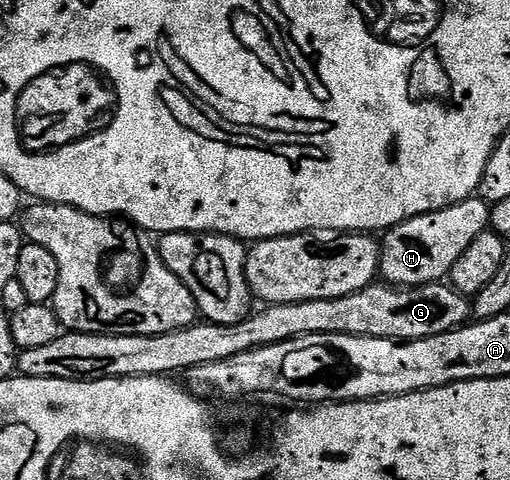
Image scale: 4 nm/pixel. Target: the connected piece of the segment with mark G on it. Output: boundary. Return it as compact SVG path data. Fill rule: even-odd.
M431 282L425 286L373 284L341 298L265 305L260 309L242 323L223 326L200 320L195 326L158 336L64 332L58 340L54 340L54 344L19 351L18 370L26 378L57 378L75 382L97 382L103 378L155 378L176 376L198 364L214 364L214 360L226 360L230 356L238 356L238 352L250 352L260 346L273 346L307 334L349 334L413 342L465 325L469 321L472 304L451 284Z

